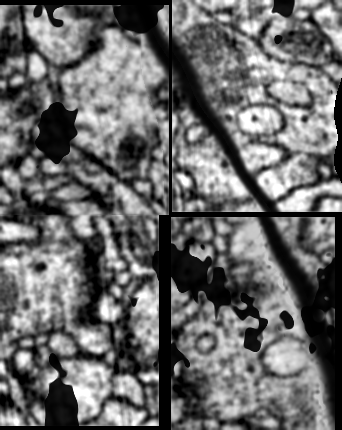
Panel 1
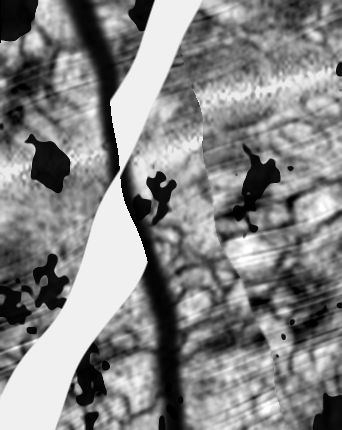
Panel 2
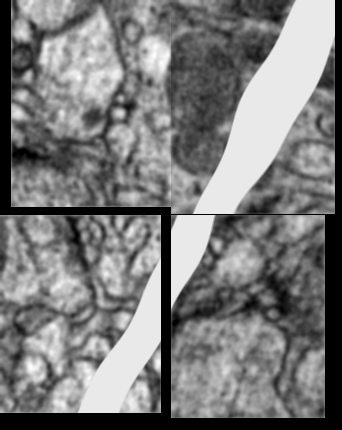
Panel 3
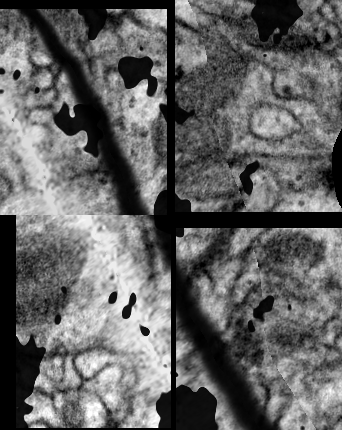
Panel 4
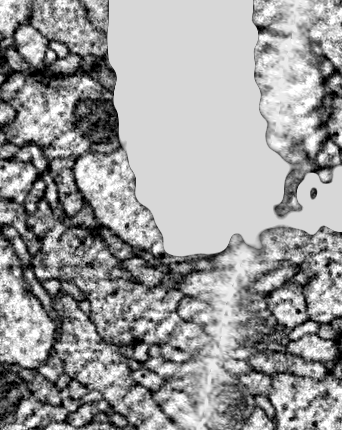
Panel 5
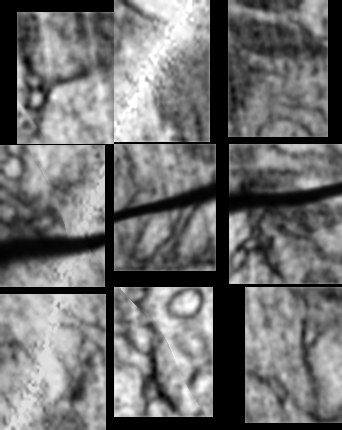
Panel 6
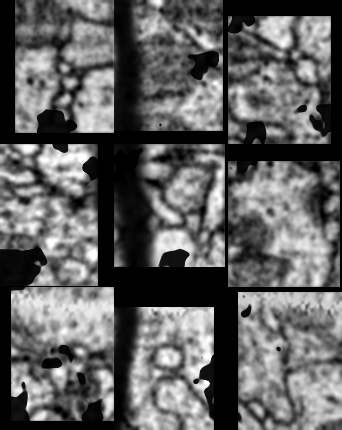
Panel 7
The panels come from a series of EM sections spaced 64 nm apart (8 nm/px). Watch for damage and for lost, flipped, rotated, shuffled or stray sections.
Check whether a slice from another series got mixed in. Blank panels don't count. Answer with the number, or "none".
5

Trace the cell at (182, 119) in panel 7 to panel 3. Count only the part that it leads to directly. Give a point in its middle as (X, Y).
(185, 78)

